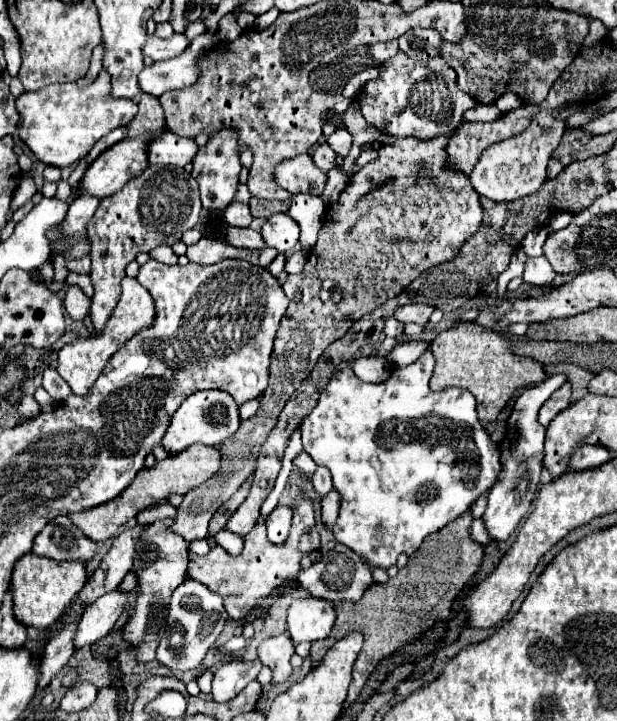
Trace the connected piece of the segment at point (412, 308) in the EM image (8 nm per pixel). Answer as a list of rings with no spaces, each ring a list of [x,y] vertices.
[[[402,305],[396,309],[394,317],[400,321],[400,323],[418,323],[418,325],[428,325],[428,319],[430,319],[430,313],[434,309],[428,307],[428,305]]]

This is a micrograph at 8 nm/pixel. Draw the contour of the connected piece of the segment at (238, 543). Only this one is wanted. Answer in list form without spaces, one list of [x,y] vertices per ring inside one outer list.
[[[222,529],[214,539],[216,539],[216,543],[218,543],[222,549],[226,549],[230,555],[240,555],[240,551],[242,551],[242,547],[244,547],[244,539],[242,539],[242,537],[236,537],[234,533],[228,533],[226,529]]]

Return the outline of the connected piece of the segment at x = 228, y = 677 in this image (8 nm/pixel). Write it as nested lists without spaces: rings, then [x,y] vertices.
[[[230,661],[216,669],[212,681],[212,701],[226,703],[234,699],[250,681],[260,673],[262,663],[256,661]]]

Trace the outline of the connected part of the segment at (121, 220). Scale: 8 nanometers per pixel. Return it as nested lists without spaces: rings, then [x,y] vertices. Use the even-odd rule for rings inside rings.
[[[150,165],[146,173],[128,181],[124,189],[100,199],[100,205],[90,219],[90,257],[92,269],[90,279],[94,285],[94,297],[90,307],[90,317],[94,333],[102,333],[110,313],[118,305],[122,293],[120,281],[126,275],[126,265],[136,259],[138,253],[150,253],[158,245],[174,245],[180,241],[182,233],[192,229],[200,217],[200,191],[198,183],[182,167]]]

